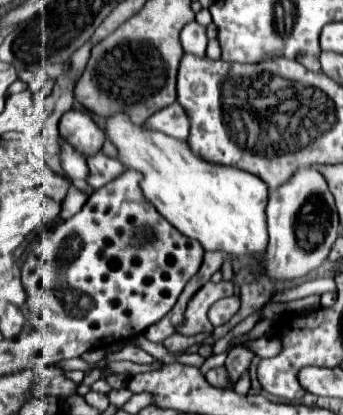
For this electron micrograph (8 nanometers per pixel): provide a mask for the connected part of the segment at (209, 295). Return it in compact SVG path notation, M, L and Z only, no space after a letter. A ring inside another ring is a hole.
M228 280L228 282L206 282L188 302L188 308L184 312L184 320L178 327L177 332L186 335L194 336L201 332L211 332L213 326L206 316L208 308L220 300L220 298L226 298L226 296L232 296L234 294L234 282Z

